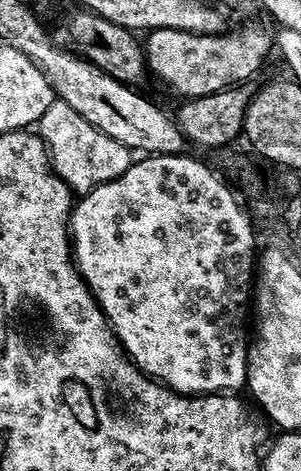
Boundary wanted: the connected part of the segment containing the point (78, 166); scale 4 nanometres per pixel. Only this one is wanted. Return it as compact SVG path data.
M56 98L37 124L40 138L45 142L46 152L54 173L61 177L74 194L84 195L103 182L113 181L130 168L132 150L109 135L104 135L62 99Z

